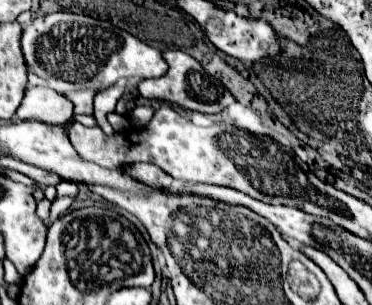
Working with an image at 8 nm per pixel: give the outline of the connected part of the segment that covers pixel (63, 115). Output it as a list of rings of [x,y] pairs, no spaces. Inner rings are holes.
[[[48,88],[28,90],[20,108],[16,111],[16,116],[20,120],[36,118],[42,122],[52,122],[52,124],[64,124],[72,118],[72,114],[74,114],[72,102]]]

